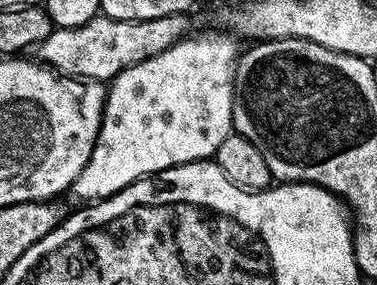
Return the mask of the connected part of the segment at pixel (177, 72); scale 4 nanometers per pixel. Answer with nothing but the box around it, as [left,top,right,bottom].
[70,31,237,201]

